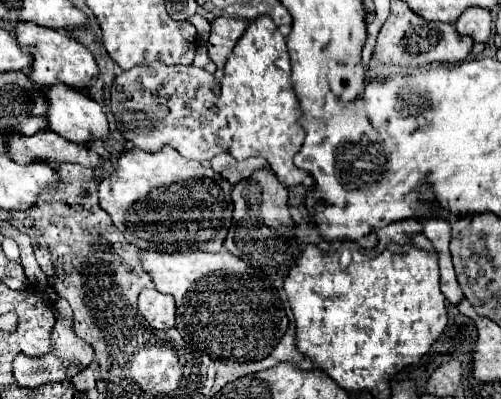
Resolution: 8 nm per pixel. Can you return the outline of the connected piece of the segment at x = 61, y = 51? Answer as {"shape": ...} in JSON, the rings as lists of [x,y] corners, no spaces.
{"shape":[[[19,22],[17,24],[17,42],[25,52],[31,52],[35,62],[31,68],[29,78],[37,84],[37,86],[53,86],[55,82],[77,88],[77,90],[85,90],[91,80],[99,74],[99,66],[93,58],[93,54],[77,40],[73,40],[69,34],[51,30],[51,28],[41,28],[37,24],[29,24],[29,22]]]}

